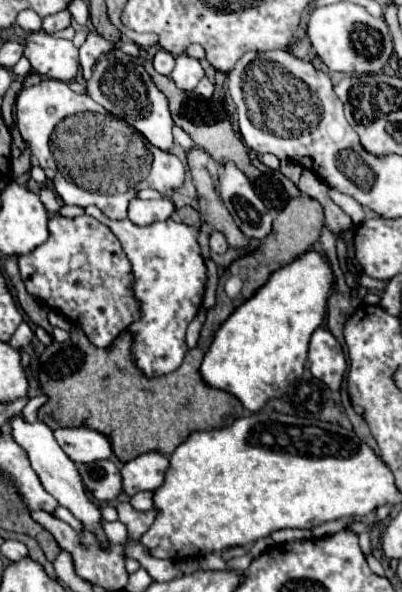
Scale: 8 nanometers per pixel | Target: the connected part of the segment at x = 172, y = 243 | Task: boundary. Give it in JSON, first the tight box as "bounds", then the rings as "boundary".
{"bounds":[84,206,206,378],"boundary":[[[88,206],[84,212],[92,218],[96,218],[98,222],[106,224],[116,234],[116,238],[120,240],[120,244],[124,248],[124,254],[128,256],[128,260],[132,264],[132,274],[134,274],[132,292],[140,304],[140,318],[128,326],[128,332],[132,334],[132,360],[134,360],[136,368],[146,378],[166,376],[166,374],[174,372],[182,364],[184,354],[188,352],[188,346],[184,340],[186,328],[198,314],[198,310],[202,306],[202,298],[204,298],[206,268],[204,268],[204,258],[202,258],[200,246],[198,246],[198,230],[188,224],[174,222],[172,218],[168,218],[164,222],[154,222],[154,224],[142,228],[142,226],[132,224],[130,220],[110,220],[96,206]]]}

